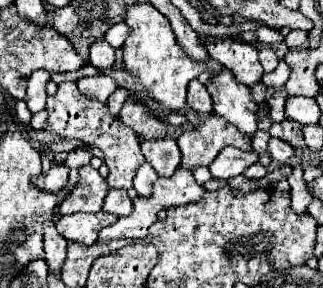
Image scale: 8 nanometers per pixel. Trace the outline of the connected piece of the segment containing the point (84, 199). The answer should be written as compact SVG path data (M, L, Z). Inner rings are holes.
M90 165L80 167L80 179L70 193L60 205L60 215L72 215L72 213L98 213L102 211L102 201L108 193L108 183L106 179L92 169Z

